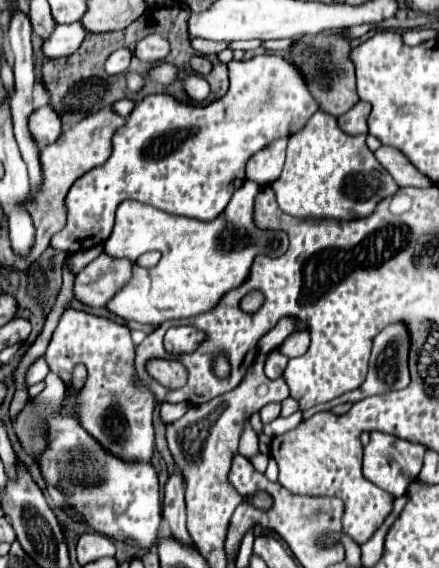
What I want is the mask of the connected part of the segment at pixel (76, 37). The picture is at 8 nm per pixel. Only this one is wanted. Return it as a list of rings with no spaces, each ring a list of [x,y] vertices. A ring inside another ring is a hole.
[[[77,22],[75,24],[67,24],[67,26],[55,26],[55,30],[49,34],[49,38],[43,40],[43,54],[53,60],[53,58],[65,58],[69,54],[73,54],[87,32],[77,32]]]

